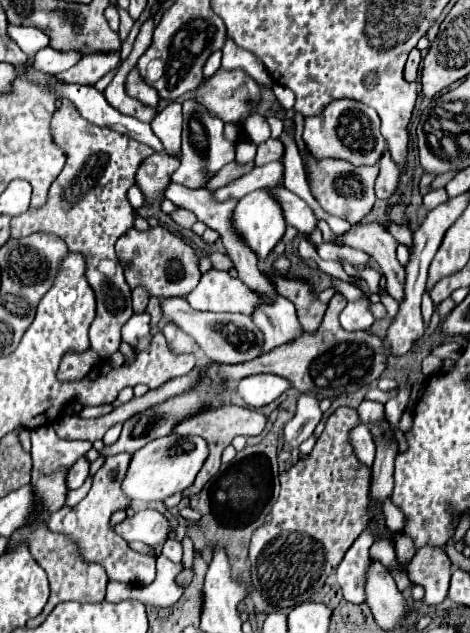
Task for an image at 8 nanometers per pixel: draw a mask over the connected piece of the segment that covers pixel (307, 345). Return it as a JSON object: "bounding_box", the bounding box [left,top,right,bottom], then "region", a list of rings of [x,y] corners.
{"bounding_box":[218,294,386,398],"region":[[[334,294],[324,314],[324,320],[316,332],[304,332],[300,338],[296,338],[296,342],[264,352],[252,362],[218,364],[218,376],[222,378],[222,382],[234,384],[250,374],[272,372],[276,376],[288,378],[288,382],[298,392],[314,392],[318,398],[336,398],[340,394],[352,394],[364,386],[374,386],[386,368],[386,352],[382,340],[370,332],[344,330],[338,322],[338,314],[344,306],[346,298],[342,294]]]}

